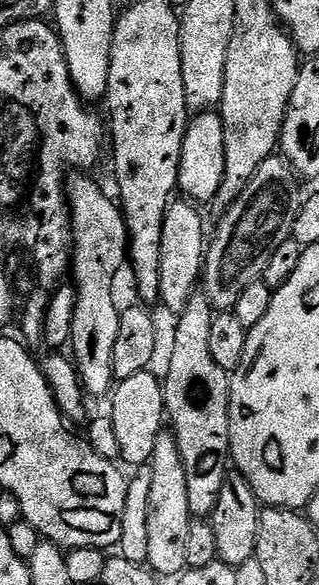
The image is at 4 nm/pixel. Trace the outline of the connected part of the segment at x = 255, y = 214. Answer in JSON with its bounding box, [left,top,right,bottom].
[204,156,303,311]

